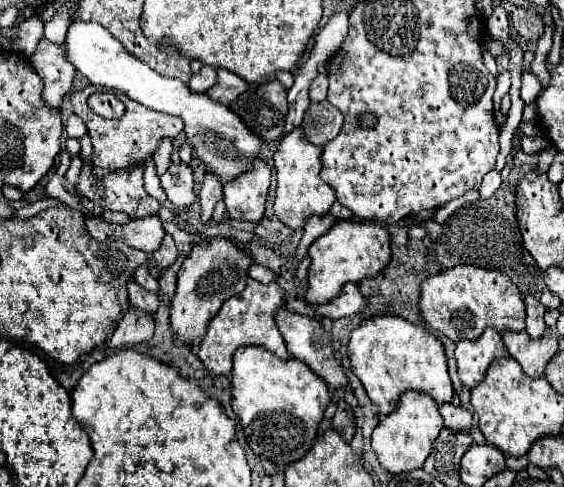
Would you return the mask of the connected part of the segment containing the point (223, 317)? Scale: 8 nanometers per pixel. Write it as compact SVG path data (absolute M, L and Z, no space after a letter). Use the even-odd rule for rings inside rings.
M250 278L244 292L230 298L230 300L226 300L224 306L220 308L220 312L208 322L206 336L202 338L200 350L198 350L198 358L202 360L202 364L214 374L228 374L232 354L236 352L236 348L248 346L248 344L262 346L262 348L270 350L272 354L276 354L278 358L288 360L290 354L288 354L284 338L282 338L282 334L280 334L280 330L278 330L278 326L274 322L276 310L284 302L286 302L284 300L284 290L276 282L260 284L260 282Z

